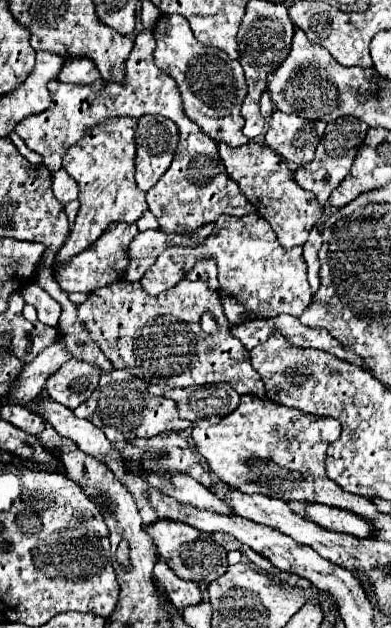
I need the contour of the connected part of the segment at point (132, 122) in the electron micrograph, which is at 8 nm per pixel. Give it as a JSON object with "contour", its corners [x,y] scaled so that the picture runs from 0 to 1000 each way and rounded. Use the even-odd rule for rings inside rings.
{"contour":[[[292,186],[266,193],[261,199],[246,199],[199,231],[184,231],[159,256],[159,266],[174,272],[174,279],[199,291],[205,298],[205,336],[184,358],[179,377],[159,390],[159,396],[143,406],[148,416],[174,416],[179,406],[205,403],[210,396],[230,393],[281,355],[322,352],[343,355],[373,333],[373,311],[353,301],[343,288],[343,253],[348,253],[348,234],[343,234],[343,205],[353,199],[353,189],[338,186]]]}

